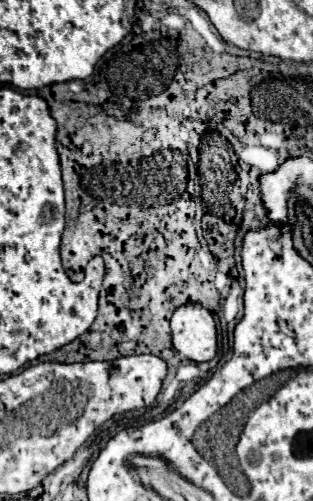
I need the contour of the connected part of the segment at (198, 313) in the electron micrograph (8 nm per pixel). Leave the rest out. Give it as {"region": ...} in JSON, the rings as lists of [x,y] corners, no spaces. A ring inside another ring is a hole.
{"region":[[[196,304],[178,308],[170,320],[172,348],[192,362],[208,362],[216,356],[216,324],[212,314]]]}

